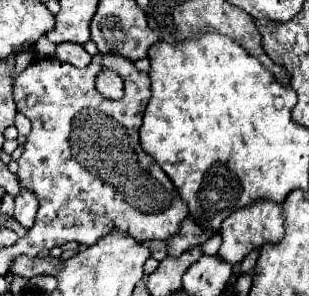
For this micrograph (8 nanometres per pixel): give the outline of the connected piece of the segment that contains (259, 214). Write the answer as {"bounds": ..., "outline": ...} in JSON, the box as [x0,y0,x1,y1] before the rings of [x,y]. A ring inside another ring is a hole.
{"bounds":[219,204,283,266],"outline":[[[255,204],[255,208],[243,208],[243,212],[235,212],[223,222],[223,244],[219,248],[219,258],[231,266],[243,262],[243,258],[263,248],[265,244],[279,244],[283,240],[283,206],[281,204]]]}

